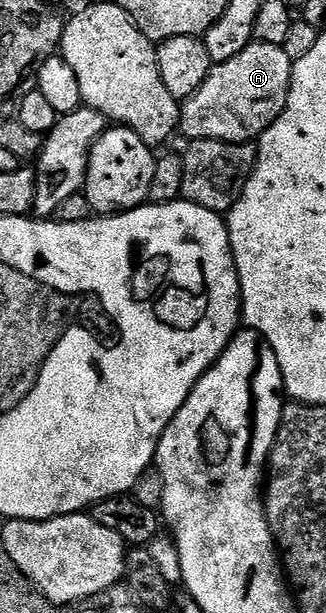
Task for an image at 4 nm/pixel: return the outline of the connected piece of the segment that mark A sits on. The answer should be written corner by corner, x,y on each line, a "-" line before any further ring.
252,41
248,47
241,49
241,53
237,53
237,57
224,63
214,64
209,77
205,77
201,89
197,89
197,93
190,95
180,106
178,134
180,136
183,134
184,140
187,141
216,139
226,143
249,143
258,140
259,136
265,133
265,129
269,129
285,109
291,92
292,66
293,61
285,53
283,46

